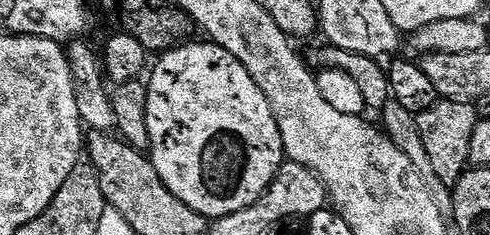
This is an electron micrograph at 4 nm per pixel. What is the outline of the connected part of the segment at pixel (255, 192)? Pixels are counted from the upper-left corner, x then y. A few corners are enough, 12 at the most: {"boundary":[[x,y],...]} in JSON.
{"boundary":[[181,45],[146,82],[149,156],[208,219],[285,154],[229,51]]}

